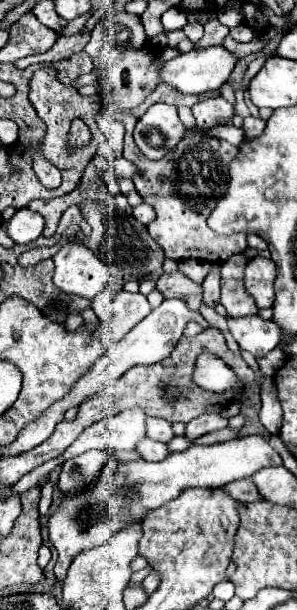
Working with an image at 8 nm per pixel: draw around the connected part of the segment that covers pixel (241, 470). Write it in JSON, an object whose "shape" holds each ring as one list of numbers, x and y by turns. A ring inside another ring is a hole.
{"shape":[[263,436,233,438,233,440,211,444,211,446,191,446,185,452,173,452,163,462,139,460,139,462,129,462,123,466,109,462,103,468,99,484,91,492,61,500,59,510,51,514,47,522,49,538,53,546,59,550,59,560,55,564,57,584,63,584,69,562,73,560,75,554,107,542,113,532,127,526,127,522,131,522,133,518,135,520,143,518,147,510,163,506,165,502,177,498,187,488,219,488,225,482,249,478,251,474,267,466,281,466,281,456,269,446,267,438],[103,486,119,494,115,496,117,504,109,504,109,506,103,504]]}

